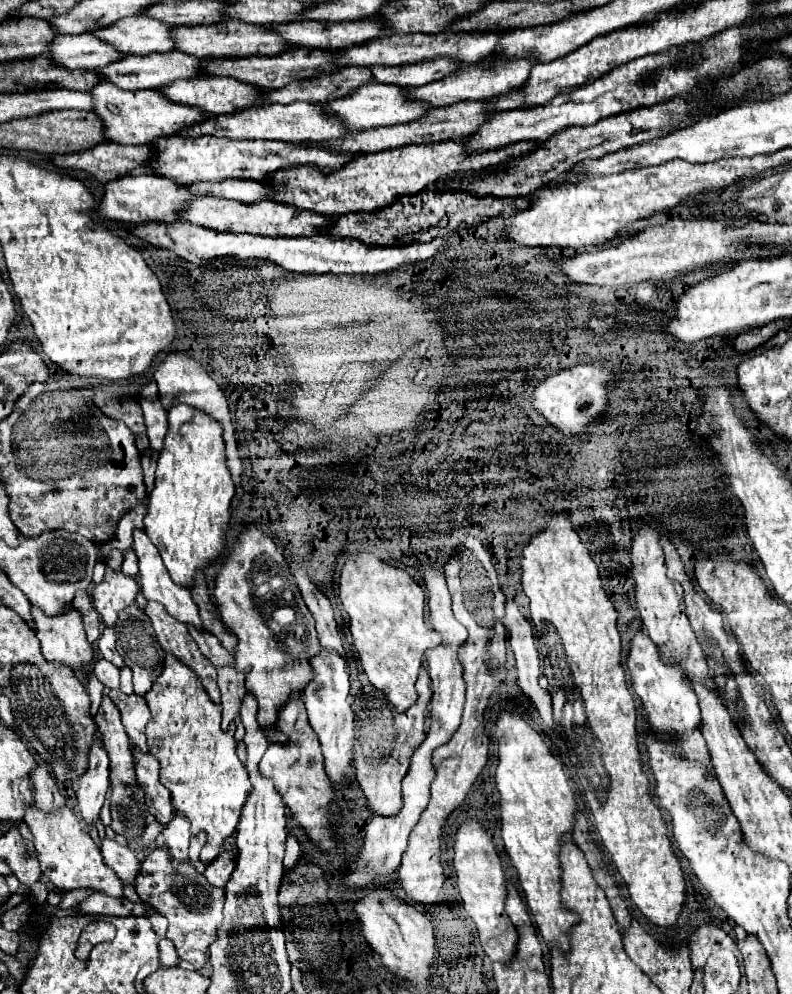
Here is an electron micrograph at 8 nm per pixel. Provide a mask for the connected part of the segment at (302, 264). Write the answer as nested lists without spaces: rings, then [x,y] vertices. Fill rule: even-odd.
[[[154,222],[146,226],[128,226],[130,234],[142,238],[146,244],[154,248],[172,250],[178,258],[184,258],[196,266],[204,266],[214,258],[258,258],[270,260],[272,264],[282,266],[288,272],[298,274],[378,274],[402,264],[412,264],[418,260],[426,260],[434,256],[442,240],[434,238],[428,244],[412,244],[412,246],[366,246],[354,238],[332,238],[332,236],[314,236],[314,238],[282,238],[282,236],[254,236],[254,234],[230,234],[206,230],[204,226],[194,226],[190,222]]]

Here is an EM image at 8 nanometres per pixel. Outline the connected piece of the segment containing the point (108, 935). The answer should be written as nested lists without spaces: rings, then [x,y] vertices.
[[[98,920],[92,922],[84,928],[84,932],[80,934],[78,940],[78,948],[76,948],[76,958],[88,958],[90,950],[100,944],[100,942],[110,942],[114,938],[114,926],[110,922]]]

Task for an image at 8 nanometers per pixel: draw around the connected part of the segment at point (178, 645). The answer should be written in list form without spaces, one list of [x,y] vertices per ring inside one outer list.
[[[146,602],[146,614],[150,616],[160,648],[166,654],[176,656],[186,666],[190,666],[200,678],[210,700],[220,704],[220,690],[216,686],[216,668],[210,664],[210,660],[202,656],[196,642],[190,638],[188,628],[182,626],[182,622],[170,618],[170,614],[156,602]]]

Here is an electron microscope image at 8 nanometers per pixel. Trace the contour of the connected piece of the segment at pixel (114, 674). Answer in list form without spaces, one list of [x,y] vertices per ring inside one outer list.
[[[104,658],[96,660],[94,674],[108,690],[118,690],[120,688],[120,670],[114,668],[114,664],[110,664],[108,660],[104,660]]]

